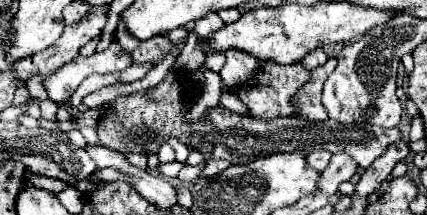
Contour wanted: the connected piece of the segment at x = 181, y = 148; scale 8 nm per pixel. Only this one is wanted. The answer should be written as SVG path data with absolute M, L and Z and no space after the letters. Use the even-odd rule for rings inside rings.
M172 138L170 139L170 141L168 141L168 144L170 146L172 146L172 148L175 151L175 159L184 164L185 159L188 157L190 150L186 147L186 145L184 145L181 141L178 141L178 139L176 138Z

